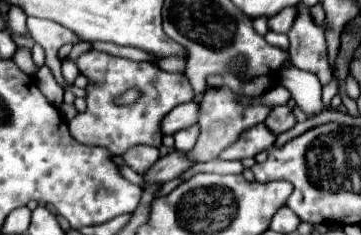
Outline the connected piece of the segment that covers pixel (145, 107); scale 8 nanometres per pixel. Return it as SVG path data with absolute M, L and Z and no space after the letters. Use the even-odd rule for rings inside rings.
M87 51L77 59L77 67L79 71L89 79L87 85L87 109L83 113L77 113L71 121L69 121L69 133L73 139L81 141L83 145L95 145L95 147L105 147L107 151L111 151L113 155L123 155L129 147L133 145L153 145L159 147L161 145L161 131L159 131L159 121L177 105L187 103L195 97L193 87L189 83L189 79L183 73L167 73L151 63L137 63L131 59L123 59L123 57L113 57L107 55L103 51ZM131 87L137 87L141 91L141 97L131 103L131 105L117 105L117 97L121 97L125 91L129 91Z

